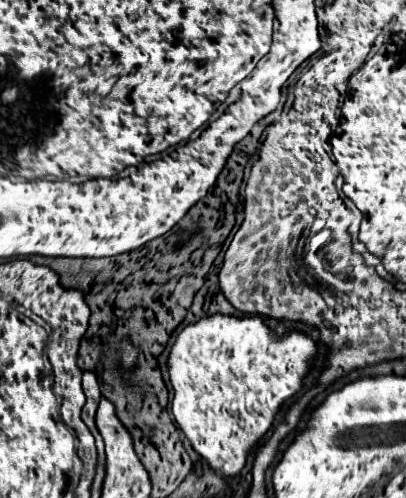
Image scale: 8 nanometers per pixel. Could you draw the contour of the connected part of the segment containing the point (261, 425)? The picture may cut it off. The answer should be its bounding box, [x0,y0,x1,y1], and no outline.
[168,317,318,477]

